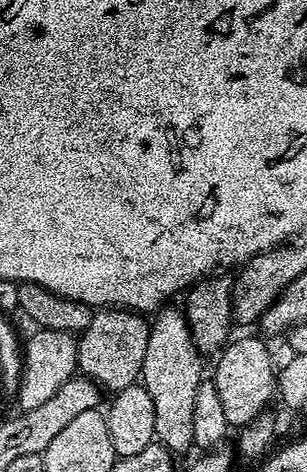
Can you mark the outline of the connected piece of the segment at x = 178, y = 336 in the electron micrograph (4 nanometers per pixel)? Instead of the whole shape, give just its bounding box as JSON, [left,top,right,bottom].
[140,306,206,453]

